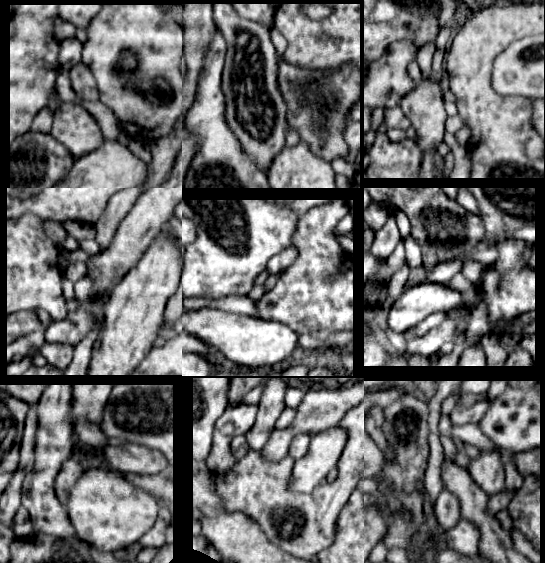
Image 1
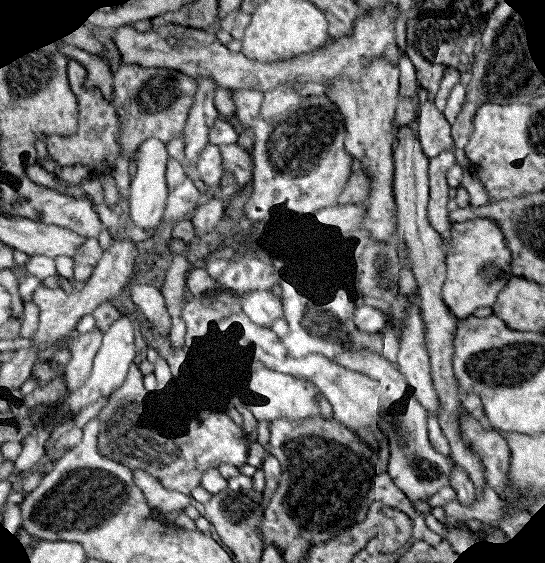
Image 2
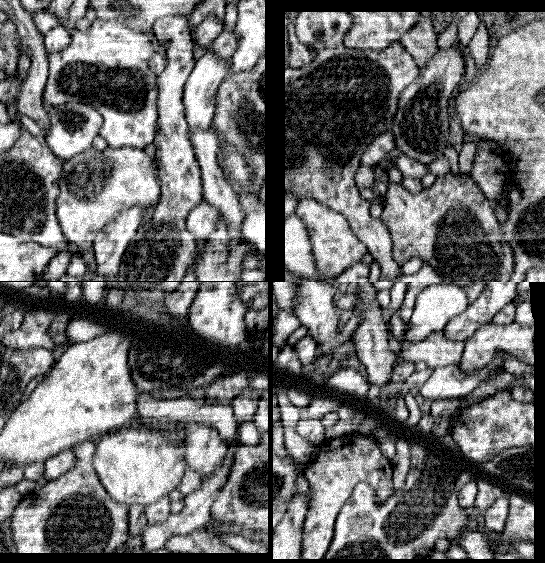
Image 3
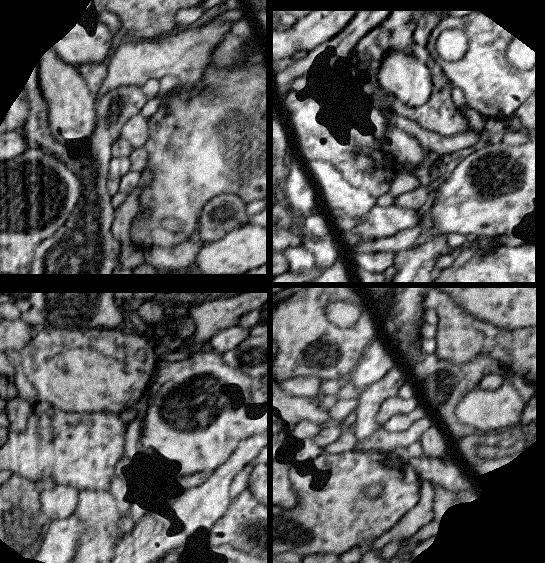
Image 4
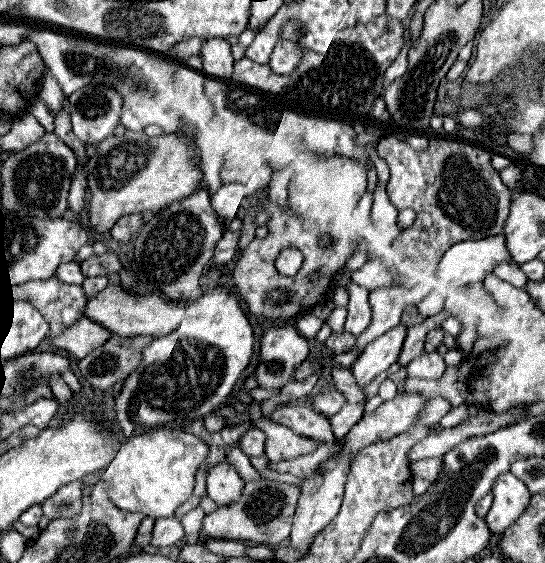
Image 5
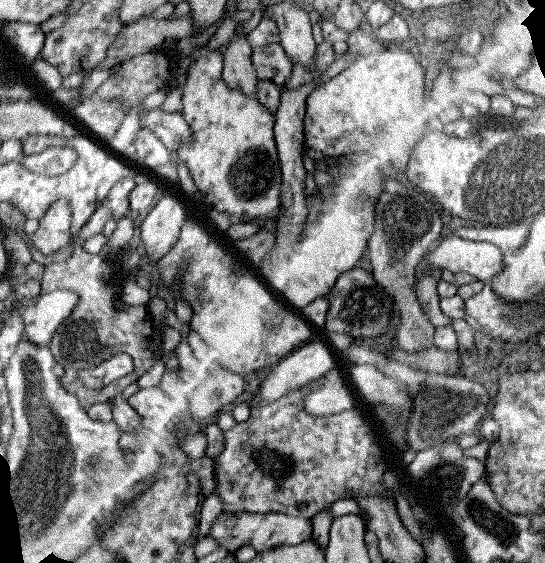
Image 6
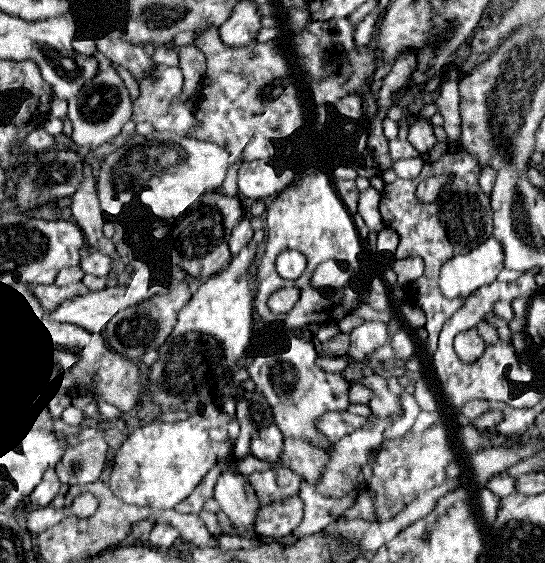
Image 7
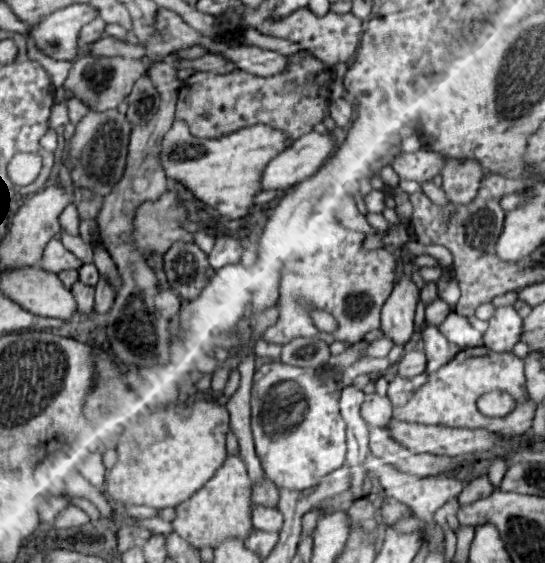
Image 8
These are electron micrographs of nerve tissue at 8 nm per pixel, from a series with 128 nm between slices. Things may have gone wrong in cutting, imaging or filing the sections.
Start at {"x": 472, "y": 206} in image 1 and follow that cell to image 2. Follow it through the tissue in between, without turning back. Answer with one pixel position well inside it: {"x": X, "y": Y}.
{"x": 163, "y": 501}

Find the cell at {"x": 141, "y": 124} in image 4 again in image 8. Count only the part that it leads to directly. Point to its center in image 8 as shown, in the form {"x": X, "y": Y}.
{"x": 57, "y": 257}

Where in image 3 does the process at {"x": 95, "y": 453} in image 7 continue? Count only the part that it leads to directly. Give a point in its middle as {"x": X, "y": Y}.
{"x": 61, "y": 464}

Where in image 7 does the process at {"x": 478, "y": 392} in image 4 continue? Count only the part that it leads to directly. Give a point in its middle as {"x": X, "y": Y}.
{"x": 459, "y": 277}

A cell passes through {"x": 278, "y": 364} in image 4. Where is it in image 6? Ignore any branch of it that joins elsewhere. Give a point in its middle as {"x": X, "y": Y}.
{"x": 230, "y": 309}

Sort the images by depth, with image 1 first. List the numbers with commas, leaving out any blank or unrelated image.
1, 2, 3, 5, 7, 6, 8, 4

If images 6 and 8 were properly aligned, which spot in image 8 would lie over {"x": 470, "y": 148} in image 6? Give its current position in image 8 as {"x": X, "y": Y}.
{"x": 59, "y": 413}

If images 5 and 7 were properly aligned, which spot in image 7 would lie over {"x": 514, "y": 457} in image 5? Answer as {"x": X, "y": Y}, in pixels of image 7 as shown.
{"x": 485, "y": 468}

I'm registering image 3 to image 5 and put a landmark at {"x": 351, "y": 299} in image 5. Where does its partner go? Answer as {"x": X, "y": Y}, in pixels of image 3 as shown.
{"x": 316, "y": 336}

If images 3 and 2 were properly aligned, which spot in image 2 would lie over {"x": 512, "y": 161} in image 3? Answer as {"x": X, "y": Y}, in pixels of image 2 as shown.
{"x": 147, "y": 536}

